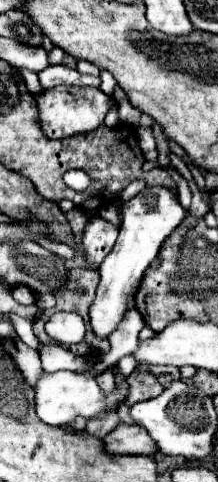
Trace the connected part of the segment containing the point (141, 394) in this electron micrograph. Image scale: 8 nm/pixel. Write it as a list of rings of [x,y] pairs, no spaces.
[[[140,363],[138,369],[132,371],[132,375],[128,377],[128,383],[130,383],[128,405],[148,401],[148,399],[152,399],[152,397],[156,397],[156,395],[160,395],[164,391],[164,387],[156,381],[156,377],[146,371],[144,363]]]

